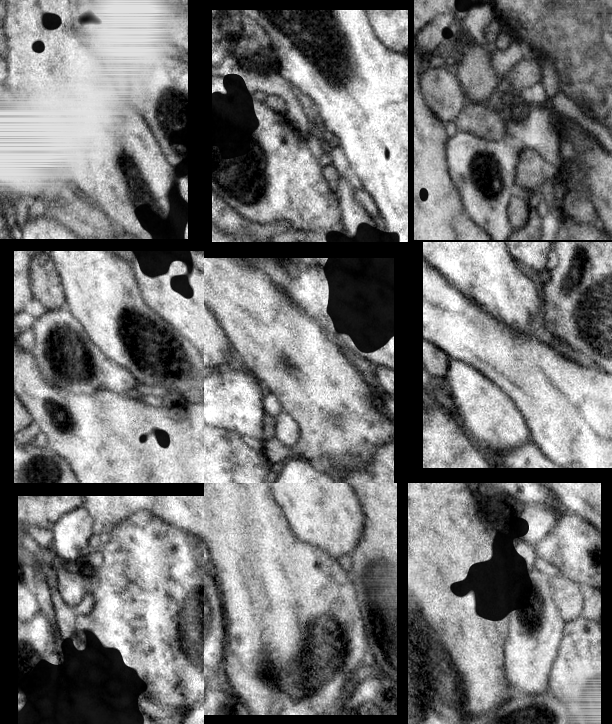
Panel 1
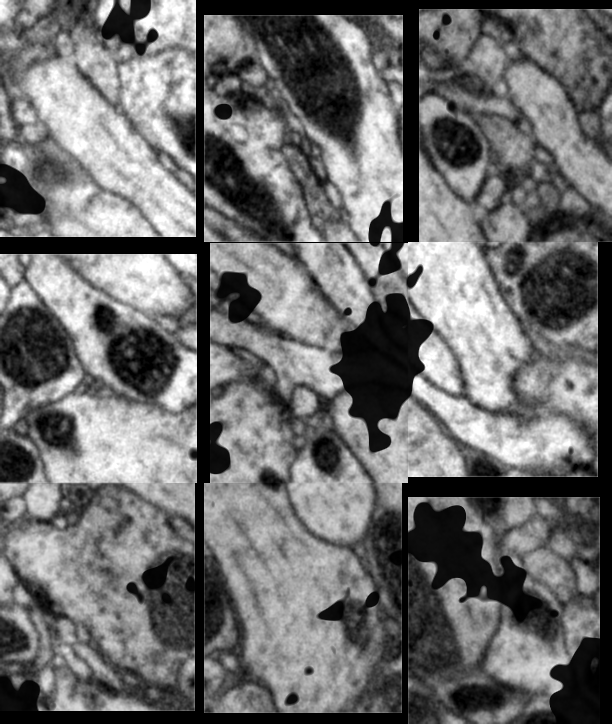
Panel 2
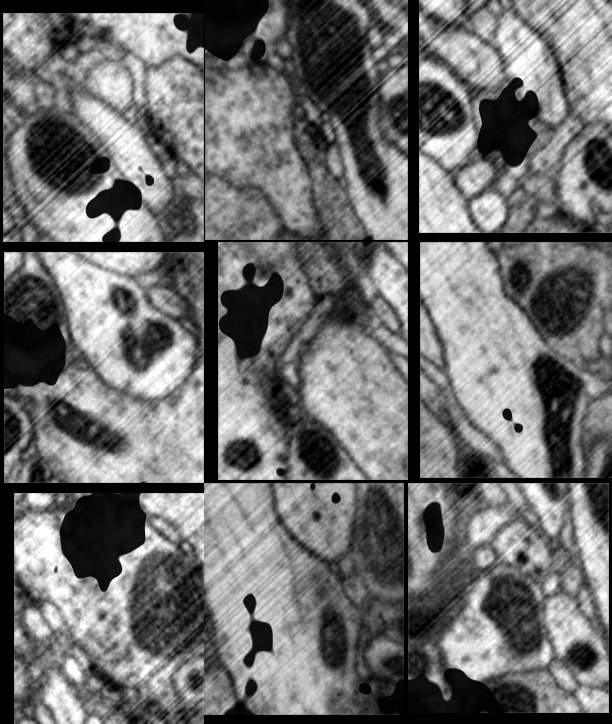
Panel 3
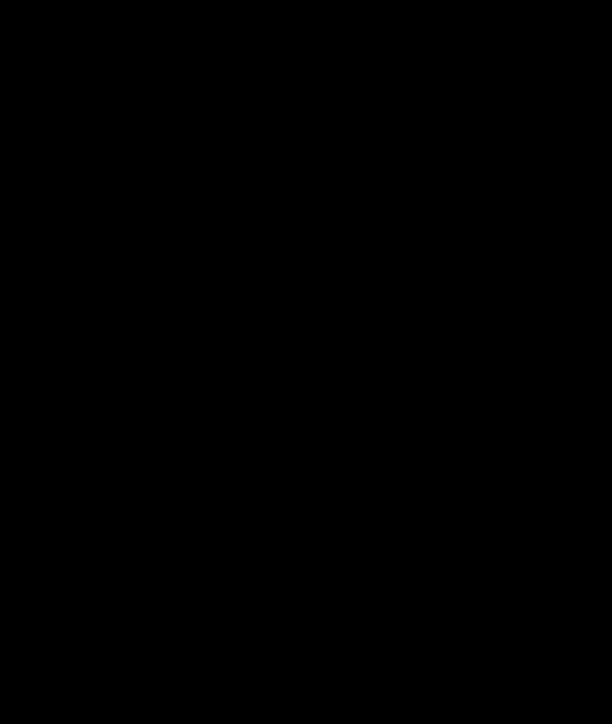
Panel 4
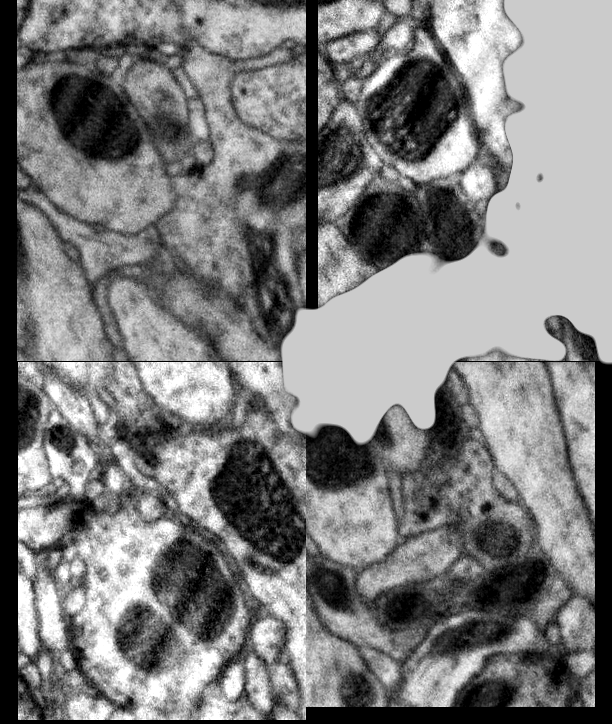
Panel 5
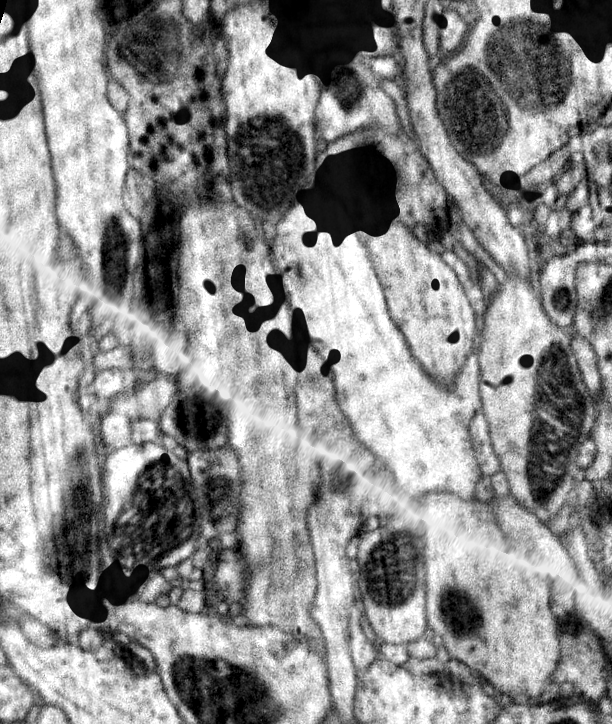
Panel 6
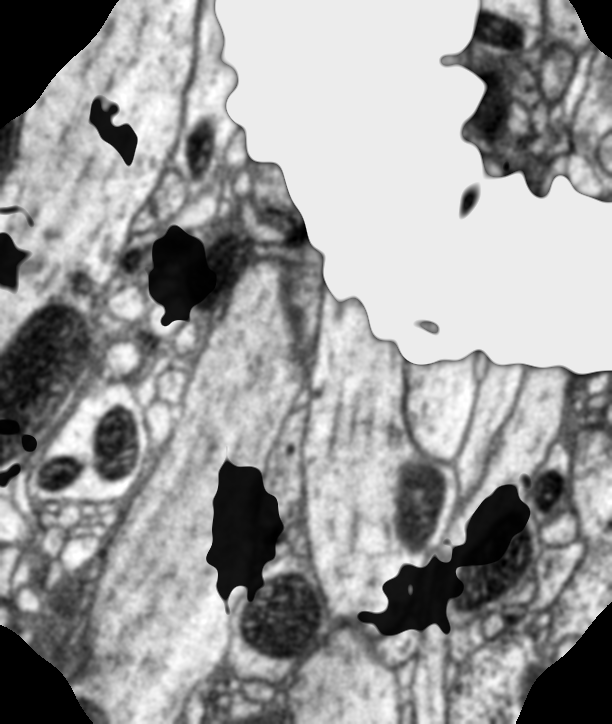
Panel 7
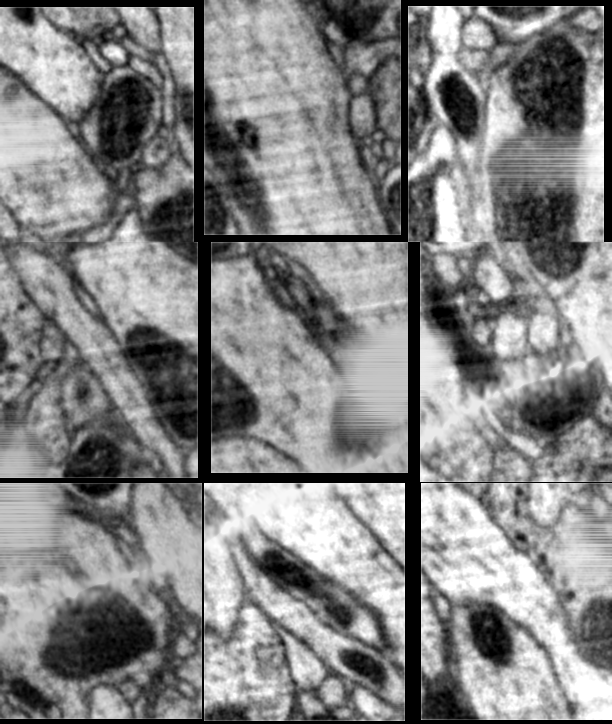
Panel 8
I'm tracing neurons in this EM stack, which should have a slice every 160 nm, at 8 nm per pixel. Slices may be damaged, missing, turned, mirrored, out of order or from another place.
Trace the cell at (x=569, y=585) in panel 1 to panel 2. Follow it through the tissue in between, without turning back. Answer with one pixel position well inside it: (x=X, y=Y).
(x=544, y=565)

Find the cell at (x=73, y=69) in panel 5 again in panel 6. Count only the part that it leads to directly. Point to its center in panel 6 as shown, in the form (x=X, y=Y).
(x=485, y=595)

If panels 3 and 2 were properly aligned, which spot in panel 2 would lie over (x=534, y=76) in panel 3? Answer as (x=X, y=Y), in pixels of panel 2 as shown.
(x=541, y=99)

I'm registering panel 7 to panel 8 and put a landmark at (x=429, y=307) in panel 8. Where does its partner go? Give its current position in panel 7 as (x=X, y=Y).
(x=197, y=390)

